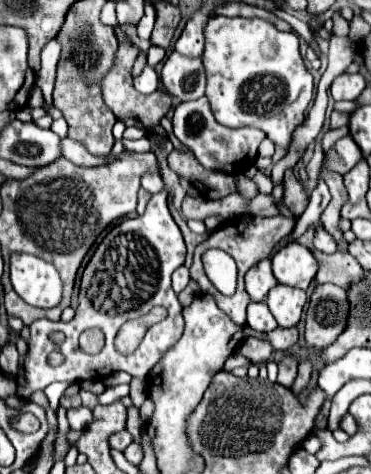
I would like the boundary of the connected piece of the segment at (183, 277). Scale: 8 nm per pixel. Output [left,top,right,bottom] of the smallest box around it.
[173,266,191,294]

